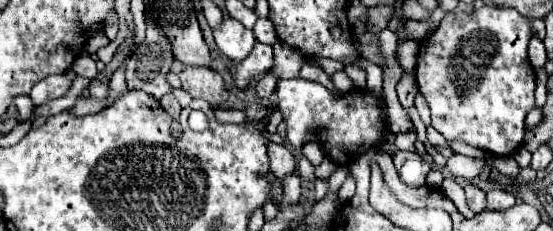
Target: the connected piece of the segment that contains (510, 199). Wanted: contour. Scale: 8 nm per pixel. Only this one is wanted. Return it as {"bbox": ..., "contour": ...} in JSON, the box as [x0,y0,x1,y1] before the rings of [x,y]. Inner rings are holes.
{"bbox":[486,189,516,211],"contour":[[[492,189],[488,191],[488,203],[486,203],[486,209],[496,209],[496,211],[502,211],[502,209],[508,209],[516,203],[516,197],[506,191],[506,189]]]}

